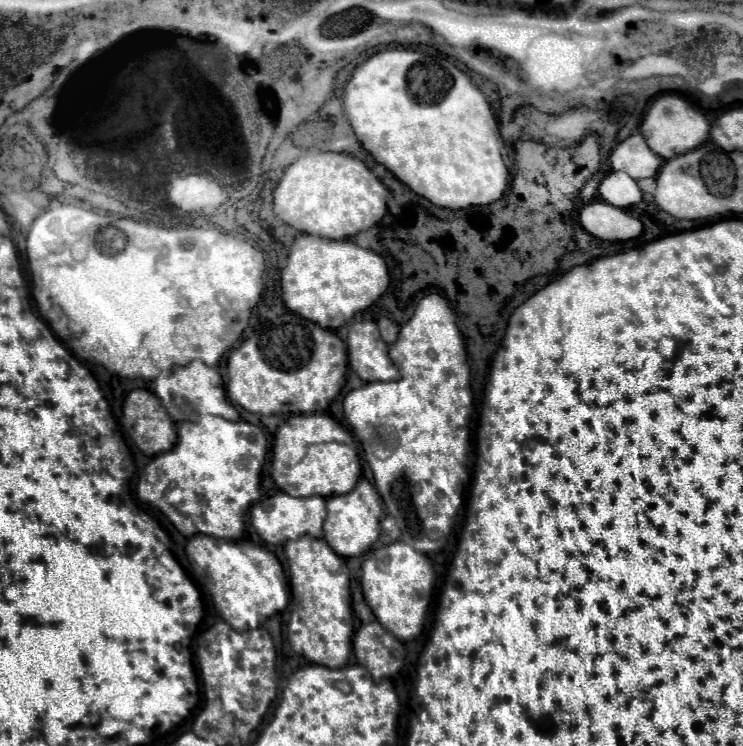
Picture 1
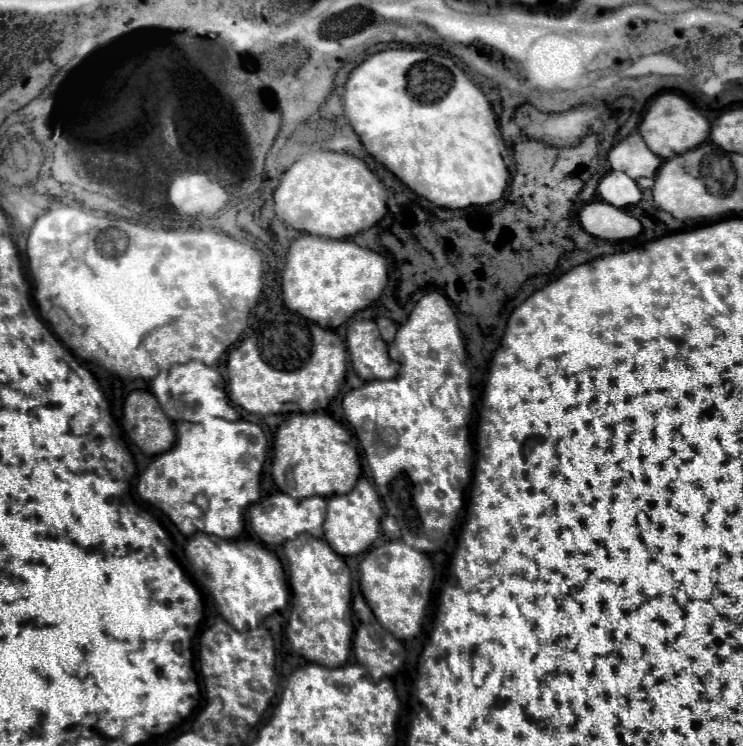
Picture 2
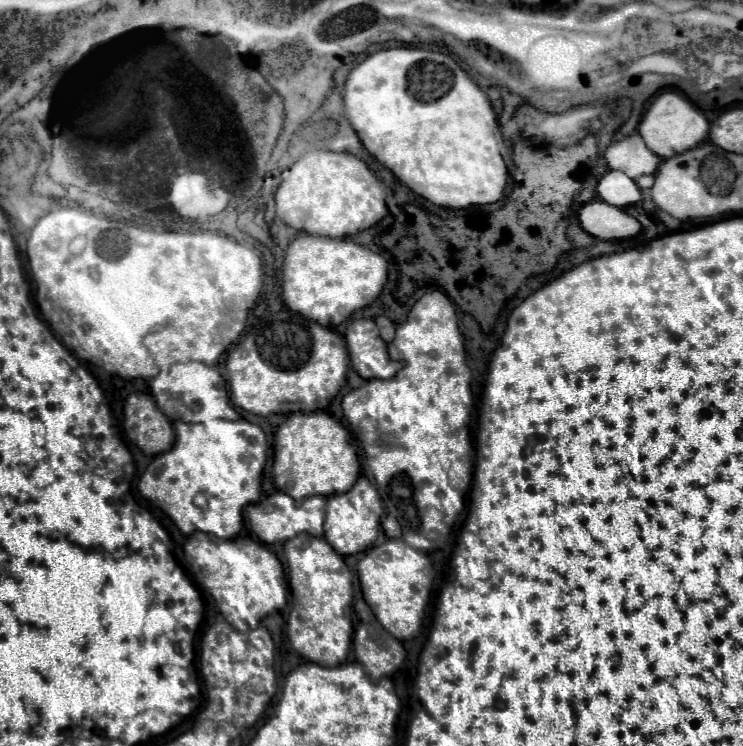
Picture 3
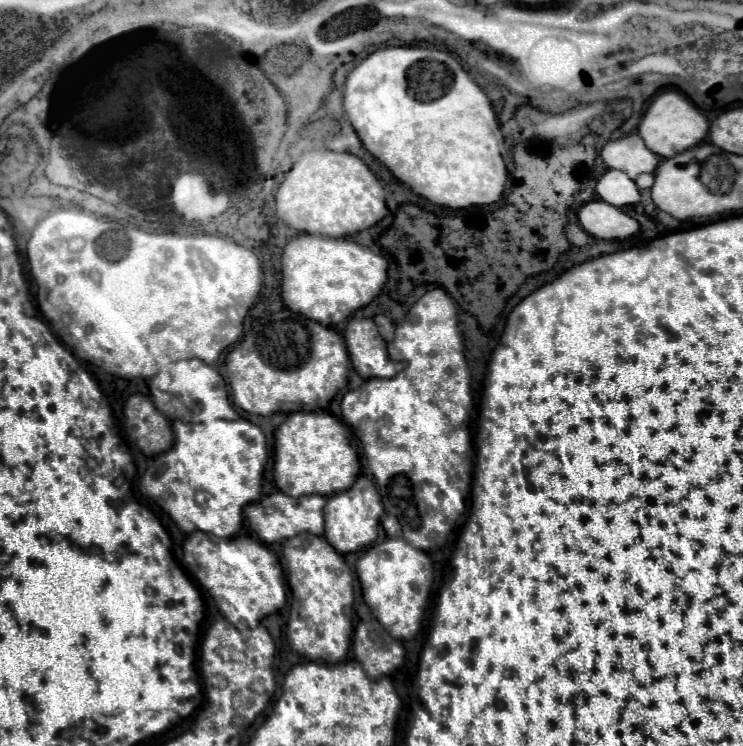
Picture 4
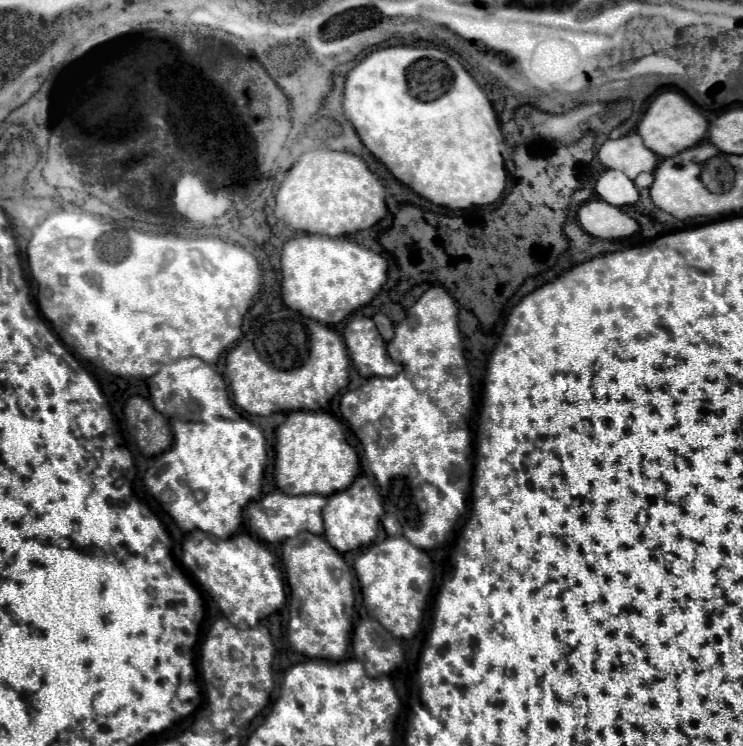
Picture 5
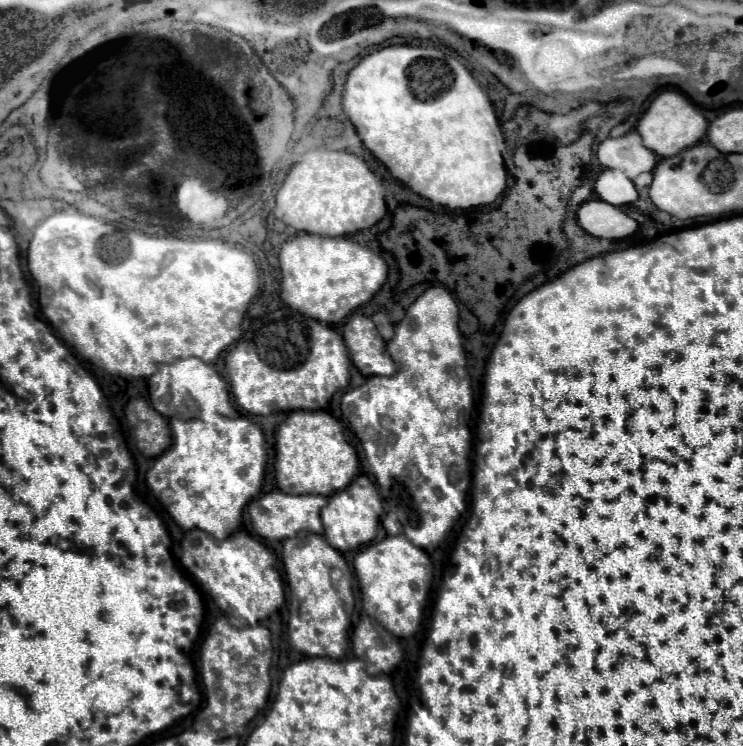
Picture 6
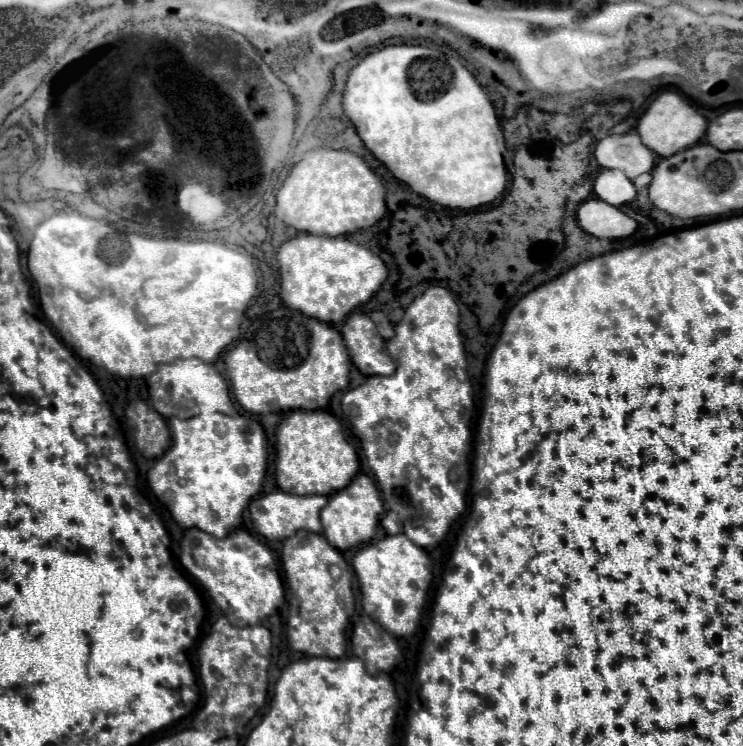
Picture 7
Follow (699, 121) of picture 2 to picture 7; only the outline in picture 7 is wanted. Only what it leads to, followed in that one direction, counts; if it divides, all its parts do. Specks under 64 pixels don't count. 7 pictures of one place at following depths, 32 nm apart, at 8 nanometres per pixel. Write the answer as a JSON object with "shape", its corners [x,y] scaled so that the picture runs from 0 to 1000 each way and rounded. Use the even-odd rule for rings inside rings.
{"shape":[[[896,121],[867,150],[867,155],[856,169],[856,177],[867,188],[869,198],[875,198],[878,204],[894,212],[894,209],[907,209],[910,204],[942,190],[950,177],[950,169],[953,169],[950,158],[942,150],[937,150],[937,145],[929,139],[929,134],[921,126]]]}

